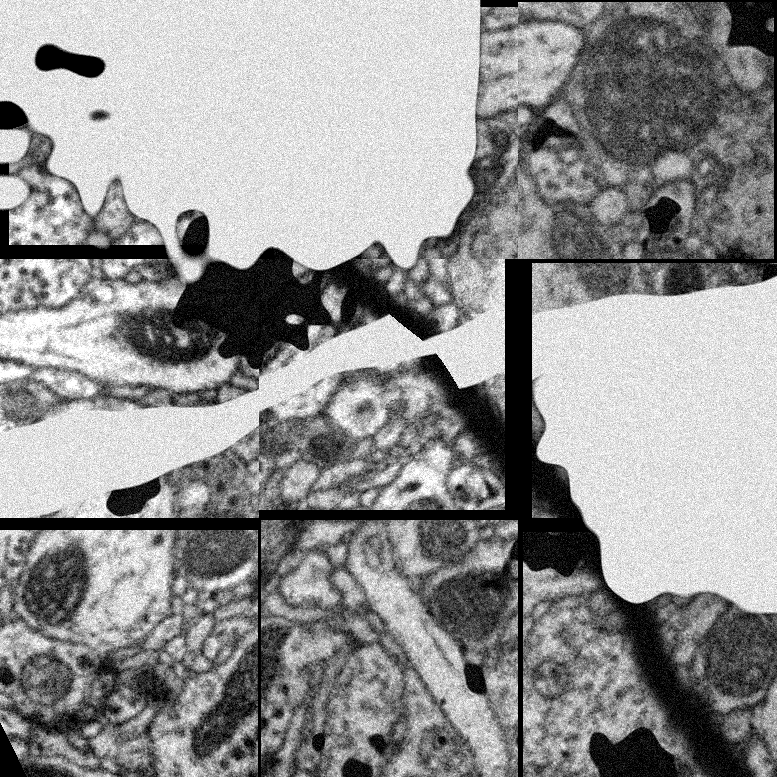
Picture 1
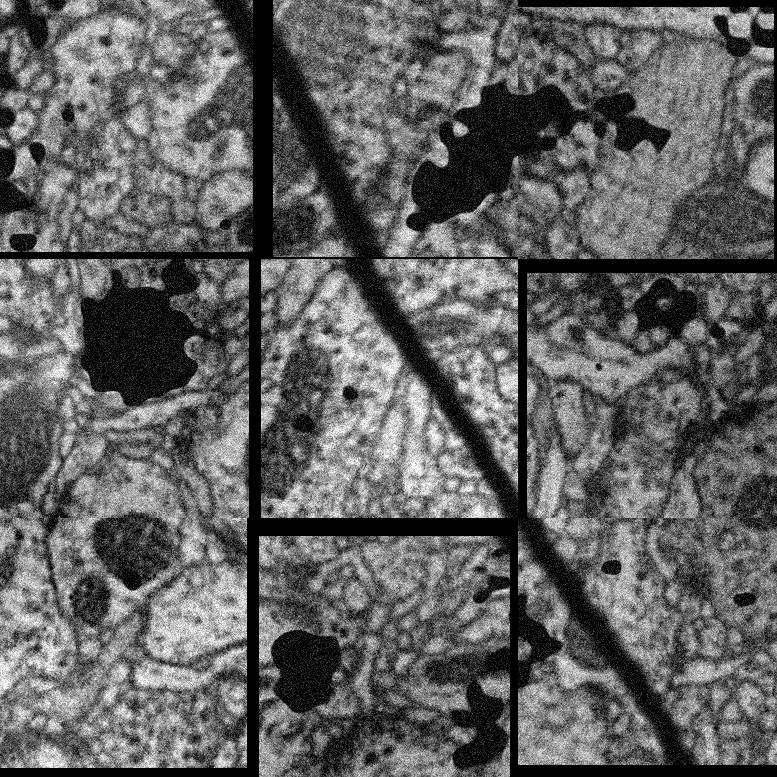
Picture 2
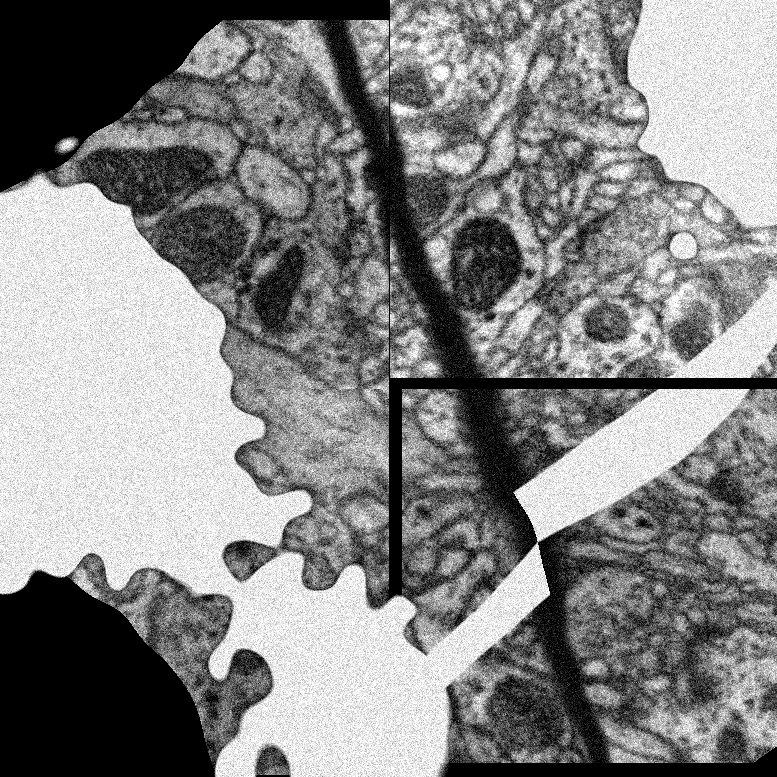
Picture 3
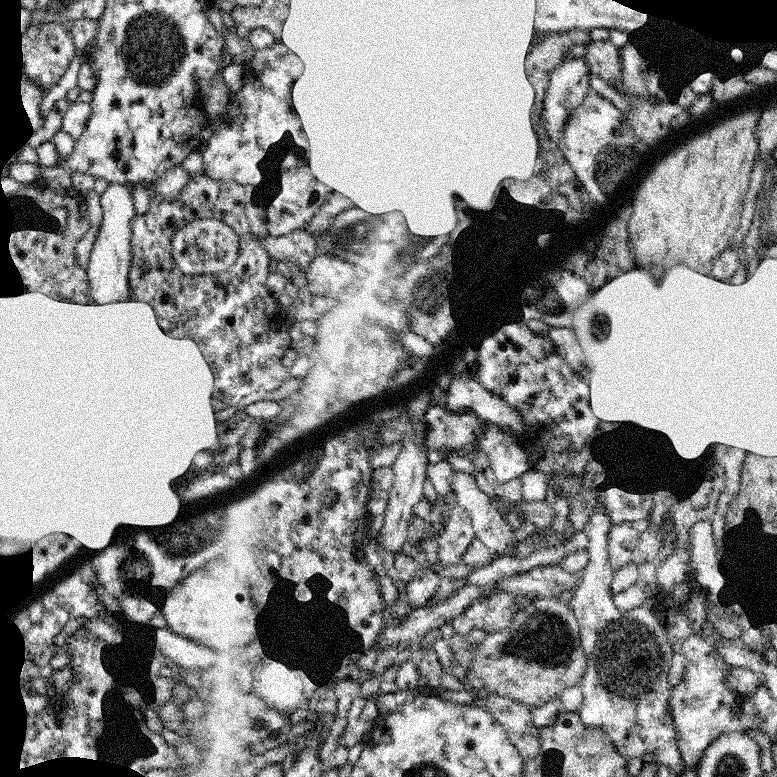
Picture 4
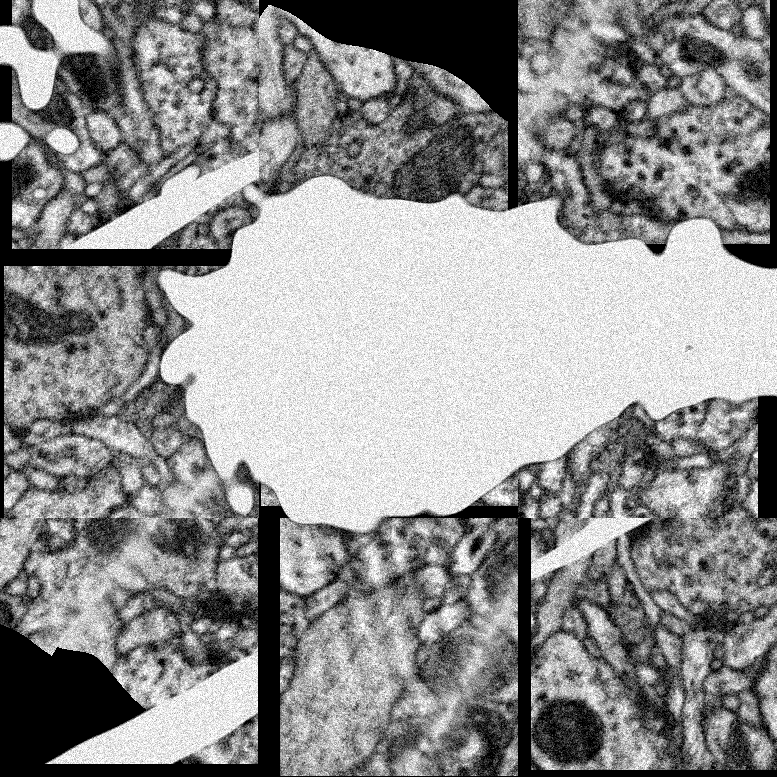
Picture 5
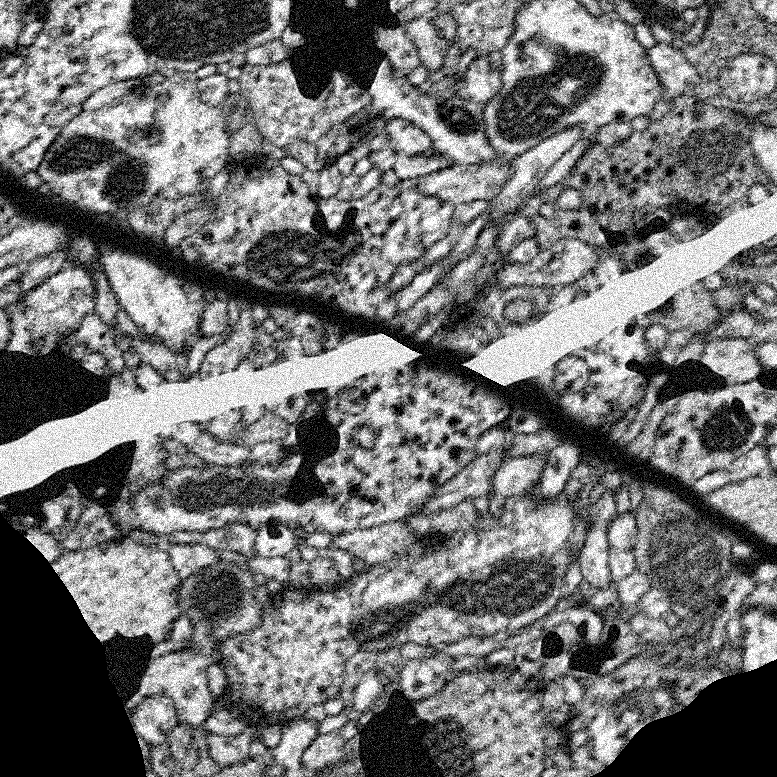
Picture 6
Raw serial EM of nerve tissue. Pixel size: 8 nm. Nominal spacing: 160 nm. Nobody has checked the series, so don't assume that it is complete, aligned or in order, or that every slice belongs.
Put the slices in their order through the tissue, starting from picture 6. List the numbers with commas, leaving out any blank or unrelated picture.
6, 2, 4, 5, 3, 1

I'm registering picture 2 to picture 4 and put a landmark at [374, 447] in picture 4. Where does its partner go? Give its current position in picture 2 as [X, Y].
[346, 457]

